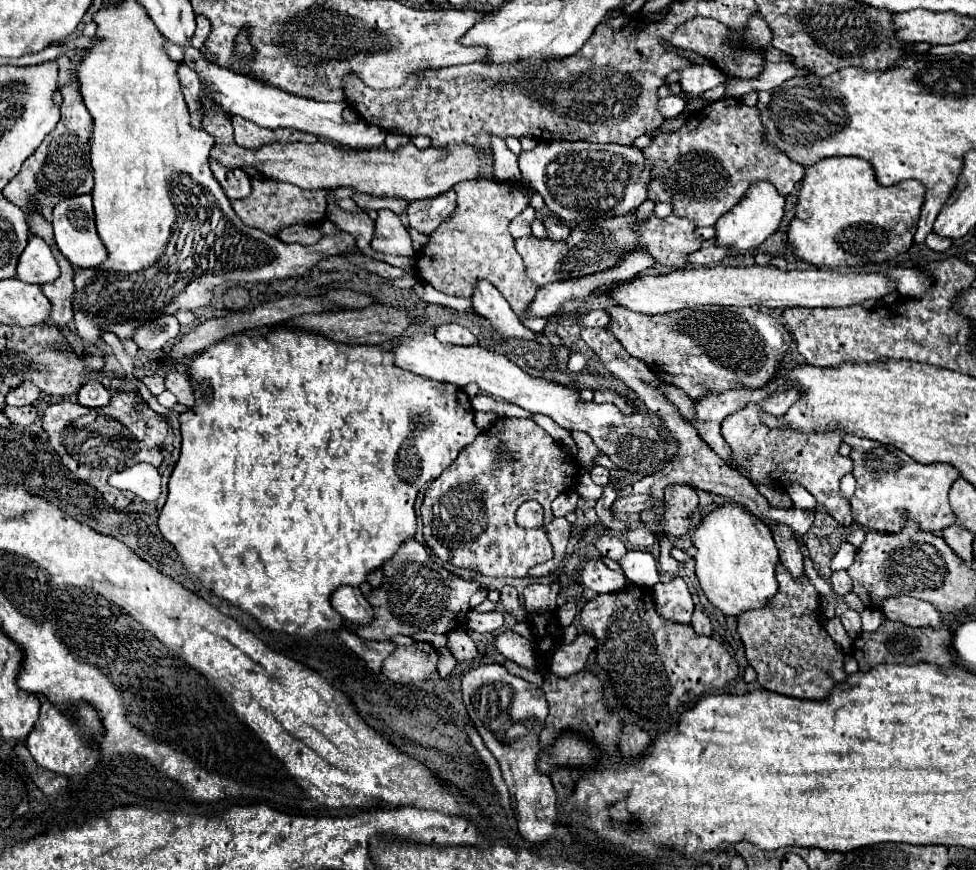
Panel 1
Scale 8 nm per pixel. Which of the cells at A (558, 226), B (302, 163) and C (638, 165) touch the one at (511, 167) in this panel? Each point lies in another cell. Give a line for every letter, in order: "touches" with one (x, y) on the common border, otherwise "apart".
A: apart
B: touches (493, 164)
C: touches (519, 168)

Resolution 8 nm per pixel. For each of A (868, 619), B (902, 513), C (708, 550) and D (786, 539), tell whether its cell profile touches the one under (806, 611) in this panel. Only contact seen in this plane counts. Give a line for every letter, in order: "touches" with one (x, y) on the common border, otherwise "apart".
A: apart
B: apart
C: touches (771, 600)
D: touches (790, 573)

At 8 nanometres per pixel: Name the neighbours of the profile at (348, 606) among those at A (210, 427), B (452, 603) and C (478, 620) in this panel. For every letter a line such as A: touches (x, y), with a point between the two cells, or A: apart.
A: touches (332, 603)
B: touches (373, 615)
C: apart

